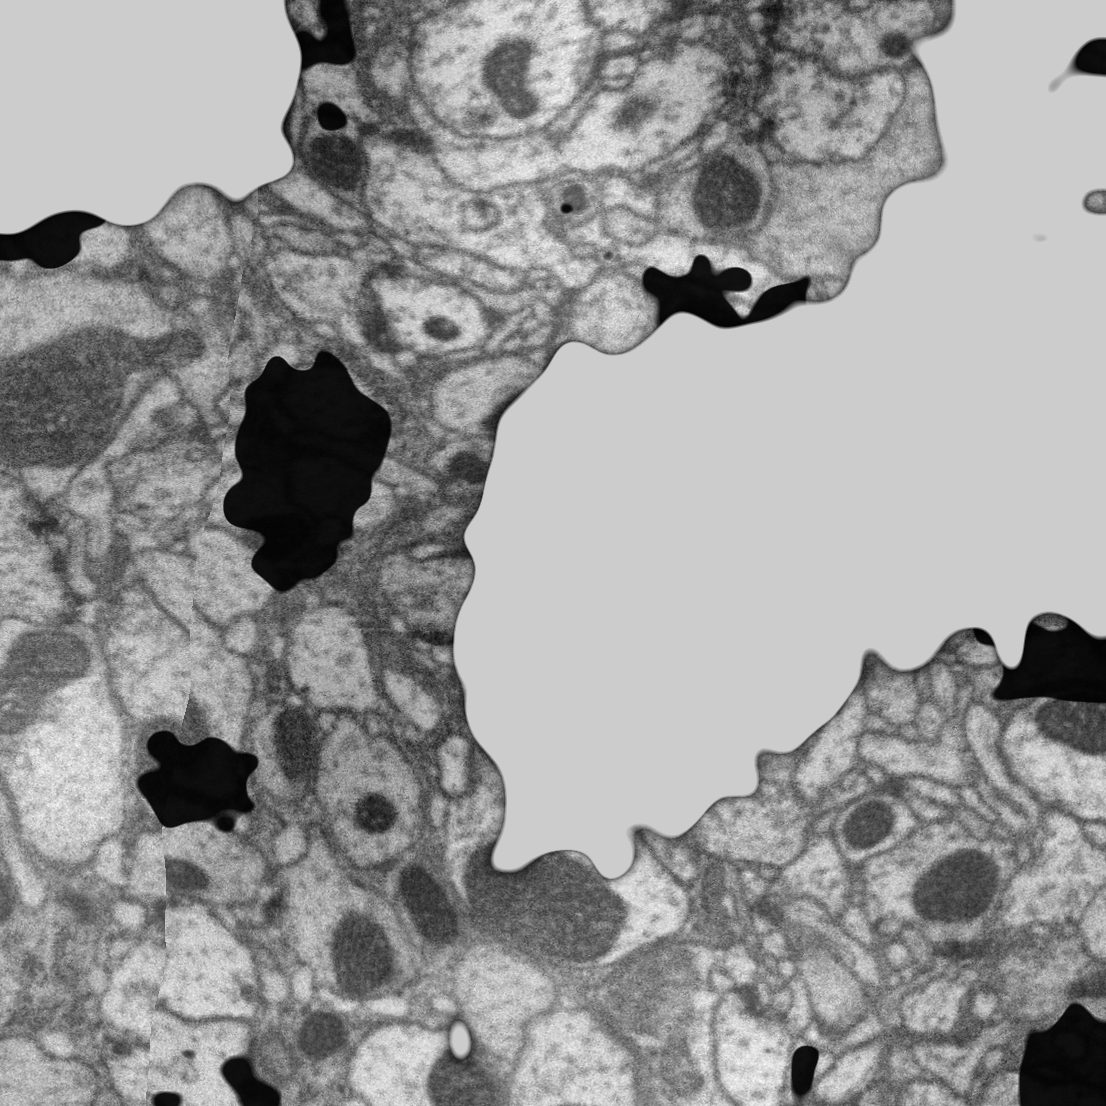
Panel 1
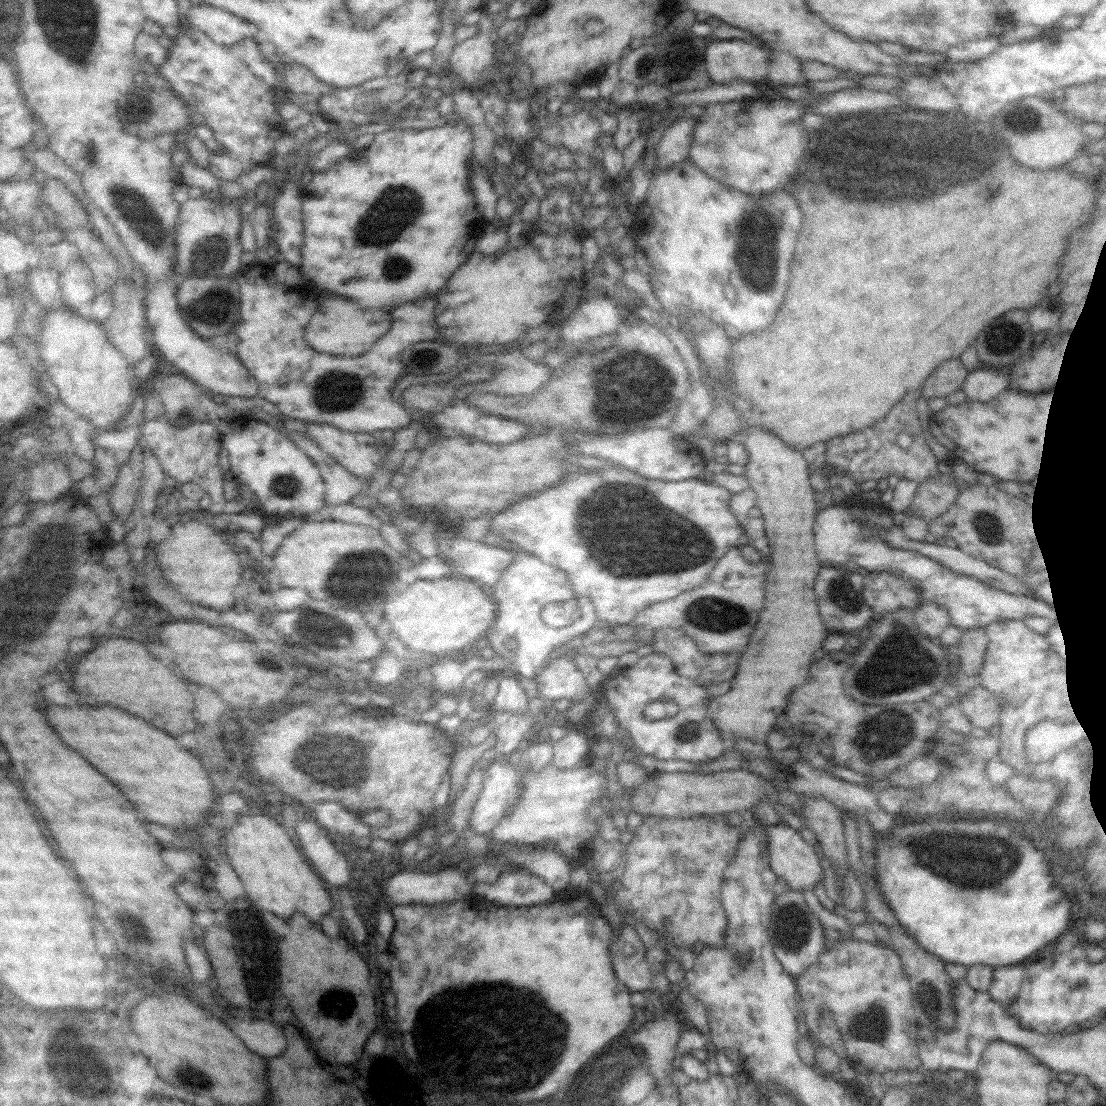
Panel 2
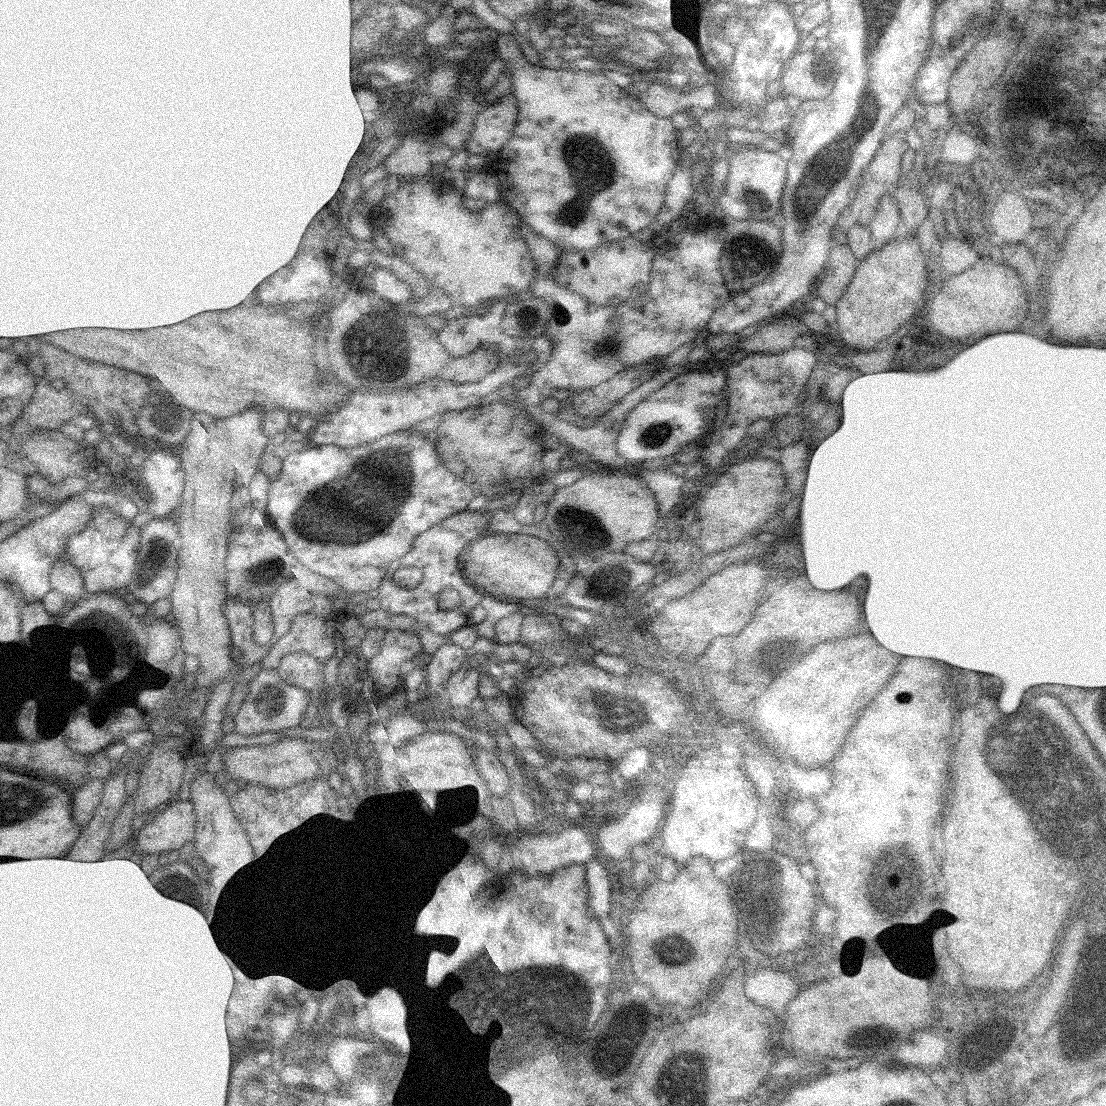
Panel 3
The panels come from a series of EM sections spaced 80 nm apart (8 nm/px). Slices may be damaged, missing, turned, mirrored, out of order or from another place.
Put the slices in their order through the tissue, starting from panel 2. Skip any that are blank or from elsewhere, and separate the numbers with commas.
2, 3, 1

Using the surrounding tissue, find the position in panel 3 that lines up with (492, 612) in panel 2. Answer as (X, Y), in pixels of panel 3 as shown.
(468, 571)

